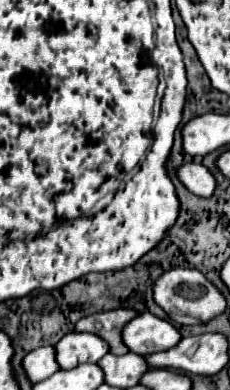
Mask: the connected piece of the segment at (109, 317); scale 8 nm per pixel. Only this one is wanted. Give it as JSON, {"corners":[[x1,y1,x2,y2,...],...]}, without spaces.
{"corners":[[114,309,106,313,94,313,88,317,82,317,74,331,78,333,94,333,100,339,104,339,110,345,112,355,124,355,128,353,128,347,122,343,122,327,136,317,134,309]]}

